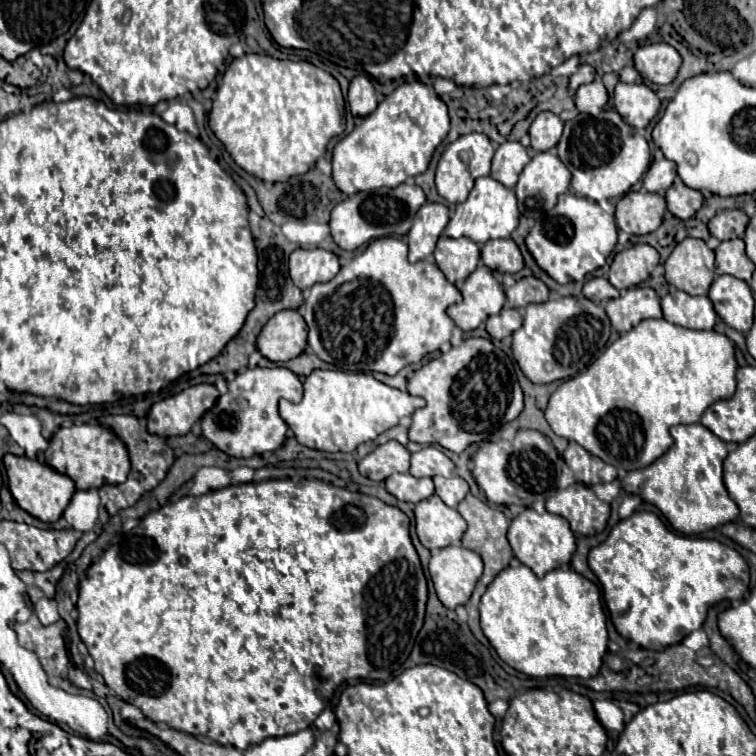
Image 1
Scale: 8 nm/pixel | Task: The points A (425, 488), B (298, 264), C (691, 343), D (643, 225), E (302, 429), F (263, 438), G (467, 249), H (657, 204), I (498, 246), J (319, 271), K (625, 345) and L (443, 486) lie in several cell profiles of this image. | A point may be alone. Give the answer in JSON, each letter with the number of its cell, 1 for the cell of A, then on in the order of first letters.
{"A":1,"B":2,"C":3,"D":4,"E":5,"F":6,"G":7,"H":4,"I":8,"J":2,"K":3,"L":9}

